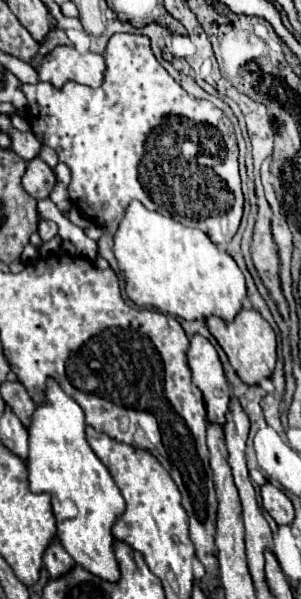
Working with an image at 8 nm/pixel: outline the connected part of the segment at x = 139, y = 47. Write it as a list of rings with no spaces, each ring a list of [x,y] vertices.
[[[116,33],[110,37],[108,47],[106,47],[106,79],[98,89],[92,87],[84,87],[80,83],[68,81],[62,89],[54,89],[48,83],[36,83],[36,85],[22,85],[20,89],[24,89],[26,97],[28,97],[28,109],[26,109],[26,121],[32,125],[32,133],[38,137],[38,141],[42,145],[52,147],[58,153],[58,159],[62,163],[66,163],[72,171],[72,183],[70,183],[70,199],[72,203],[90,217],[92,223],[96,223],[104,233],[112,235],[118,231],[120,221],[124,217],[126,207],[130,205],[130,201],[140,201],[146,209],[150,211],[158,211],[166,217],[172,217],[176,221],[180,221],[186,227],[194,227],[204,231],[216,245],[228,243],[238,227],[240,227],[240,219],[242,219],[242,207],[244,207],[244,195],[242,195],[242,187],[240,187],[240,173],[238,173],[238,145],[236,145],[236,137],[234,137],[234,127],[230,123],[230,119],[210,101],[202,101],[202,99],[194,99],[190,97],[170,75],[168,71],[156,61],[154,53],[150,51],[150,39],[146,35],[134,35],[134,33]]]

